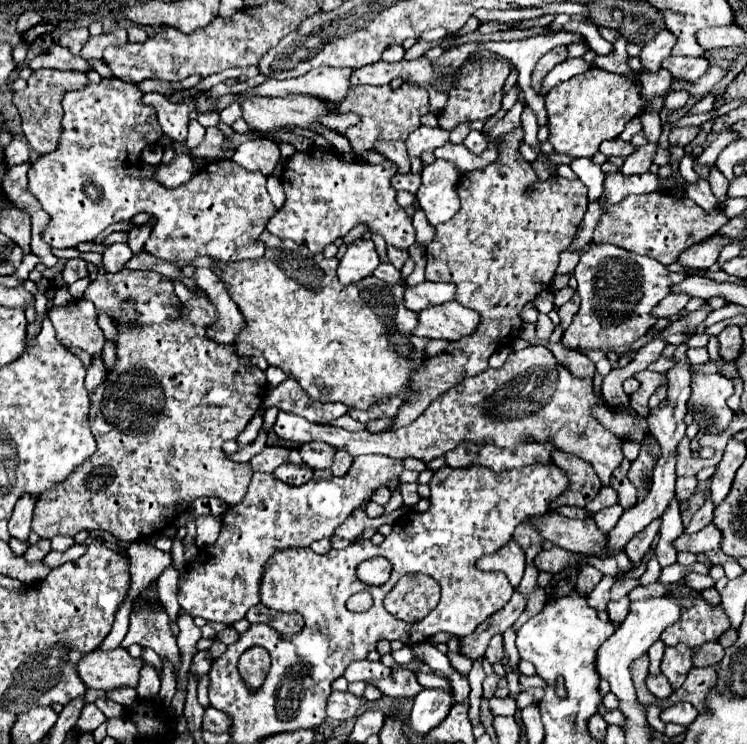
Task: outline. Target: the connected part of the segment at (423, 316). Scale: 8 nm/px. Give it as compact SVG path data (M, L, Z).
M447 302L435 308L425 308L419 312L419 326L413 330L415 336L427 336L427 338L443 338L443 340L461 340L463 336L471 336L475 328L479 328L479 312L461 306L459 302Z

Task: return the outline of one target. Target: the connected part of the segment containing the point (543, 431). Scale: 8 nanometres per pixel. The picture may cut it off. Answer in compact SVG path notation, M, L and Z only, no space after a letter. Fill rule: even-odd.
M533 344L523 350L511 352L507 362L493 370L467 378L459 382L455 388L439 396L415 422L405 428L397 428L391 432L349 432L337 426L321 426L311 424L299 416L289 412L279 412L277 422L273 426L275 434L281 440L293 442L297 446L307 444L311 440L323 440L333 444L335 448L347 450L351 456L361 454L385 454L391 458L419 458L423 462L431 462L433 458L445 456L447 452L455 450L461 442L485 444L491 442L499 448L519 446L529 442L545 442L551 440L553 446L559 450L577 454L579 458L587 460L597 476L601 478L603 486L609 486L611 472L621 464L623 452L621 444L615 434L605 430L593 416L591 406L601 402L593 394L591 380L573 378L569 370L565 370L553 358L551 350ZM543 402L547 402L543 406Z

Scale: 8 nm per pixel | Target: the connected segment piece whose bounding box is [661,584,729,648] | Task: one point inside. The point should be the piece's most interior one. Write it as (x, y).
(702, 622)

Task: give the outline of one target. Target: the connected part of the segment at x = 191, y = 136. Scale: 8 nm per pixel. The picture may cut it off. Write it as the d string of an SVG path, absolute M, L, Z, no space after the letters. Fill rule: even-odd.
M191 120L191 122L189 122L189 134L187 134L187 144L189 144L189 148L199 146L199 144L203 142L203 138L205 138L205 128L203 128L197 120Z

